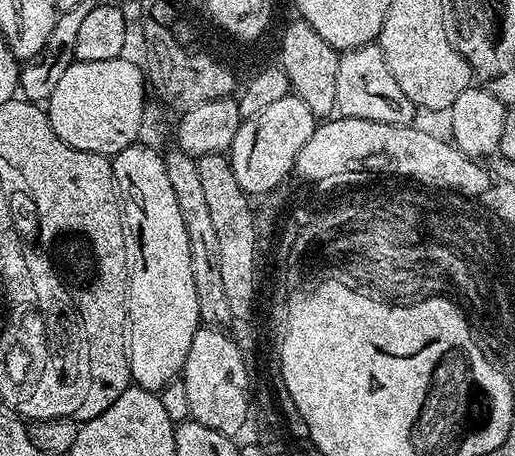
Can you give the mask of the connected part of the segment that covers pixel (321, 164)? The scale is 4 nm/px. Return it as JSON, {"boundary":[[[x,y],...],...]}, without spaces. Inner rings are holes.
{"boundary":[[[331,116],[316,125],[313,136],[305,140],[301,152],[297,152],[297,160],[293,171],[294,177],[304,178],[307,182],[327,182],[330,178],[339,178],[342,174],[359,174],[362,170],[376,170],[383,176],[390,176],[395,170],[402,170],[413,176],[416,181],[433,188],[444,188],[447,183],[458,187],[464,196],[472,200],[478,199],[492,186],[493,178],[476,159],[461,153],[446,137],[438,138],[427,130],[418,130],[418,125],[398,126],[397,124],[381,124],[377,120],[357,120],[342,116]]]}

